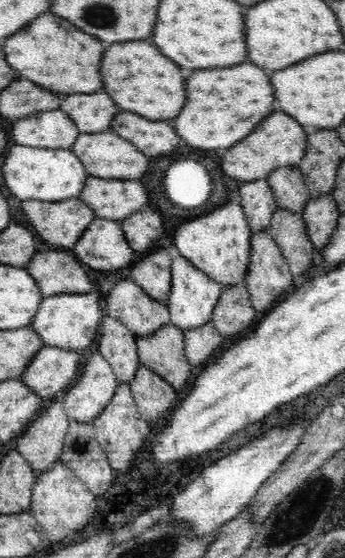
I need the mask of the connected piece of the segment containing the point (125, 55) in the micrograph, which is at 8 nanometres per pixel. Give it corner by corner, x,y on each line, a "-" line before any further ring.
135,40
125,44
111,44
105,49
101,68
105,86
102,90
115,100
120,110
141,114
149,120
169,120
175,118
187,104
185,76
173,60
165,58
157,45

